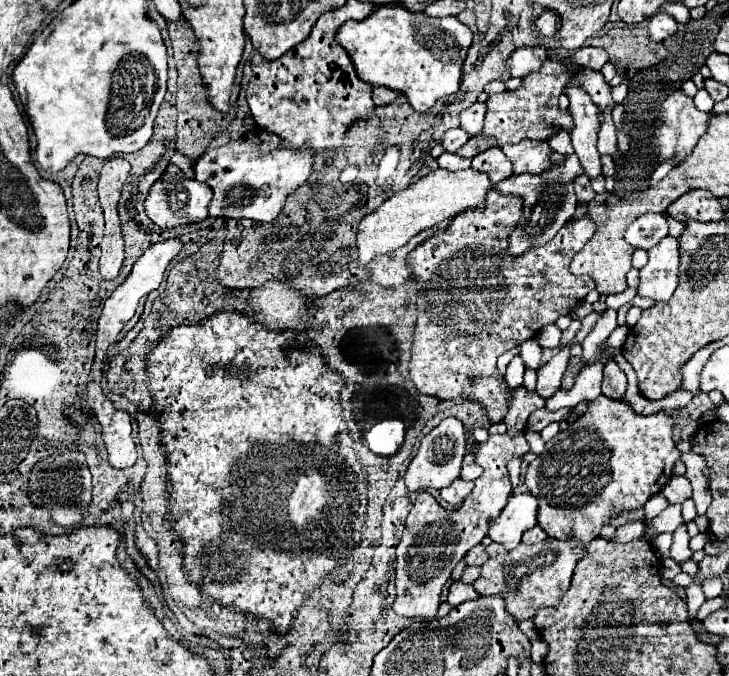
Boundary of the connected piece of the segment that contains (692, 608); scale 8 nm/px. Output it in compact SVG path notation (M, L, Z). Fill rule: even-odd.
M687 585L685 587L685 593L687 593L687 607L689 607L689 617L695 617L697 615L697 609L701 607L701 603L705 601L705 595L703 595L703 589L701 585Z

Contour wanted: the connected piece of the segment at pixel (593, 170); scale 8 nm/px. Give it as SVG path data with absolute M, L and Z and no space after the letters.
M549 53L549 57L555 57L561 61L561 65L569 65L569 71L573 77L569 77L569 85L565 85L563 93L569 97L569 113L573 117L573 129L571 129L571 143L573 149L585 169L585 173L593 179L601 175L601 161L599 161L599 151L595 147L597 143L597 133L599 133L599 107L593 105L591 97L581 89L579 81L579 71L581 67L569 61L569 57L557 57L555 53Z

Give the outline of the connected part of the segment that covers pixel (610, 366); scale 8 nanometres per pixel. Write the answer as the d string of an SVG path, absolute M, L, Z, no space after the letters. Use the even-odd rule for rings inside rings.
M609 361L605 365L603 371L603 395L609 399L623 399L625 389L627 389L627 377L625 373L619 369L619 365L615 361Z

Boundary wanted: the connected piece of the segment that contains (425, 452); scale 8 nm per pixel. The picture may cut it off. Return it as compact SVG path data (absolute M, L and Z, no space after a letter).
M455 417L443 419L441 425L437 425L431 433L423 435L421 445L413 461L409 463L405 471L405 485L409 491L419 491L419 489L443 489L449 487L461 473L461 459L465 455L465 429L463 423Z

